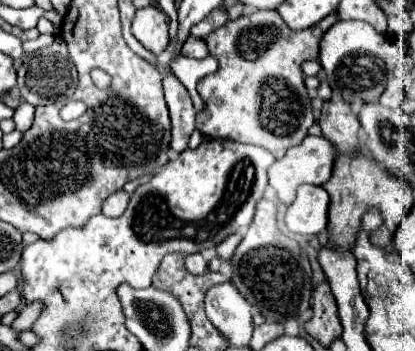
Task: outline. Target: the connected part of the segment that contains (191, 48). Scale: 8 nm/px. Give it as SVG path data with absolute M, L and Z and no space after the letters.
M188 37L186 43L184 43L184 47L182 47L182 55L186 55L186 57L194 57L194 59L204 59L204 57L208 57L206 43L200 41L200 39Z

